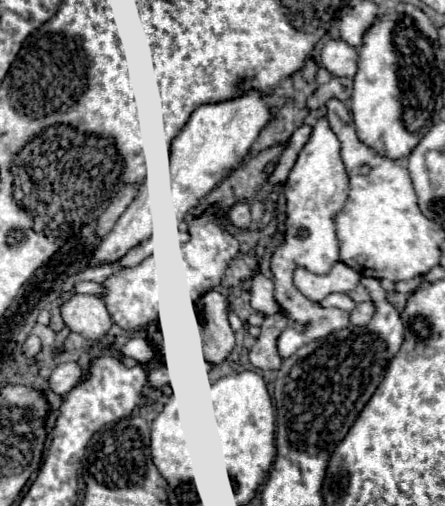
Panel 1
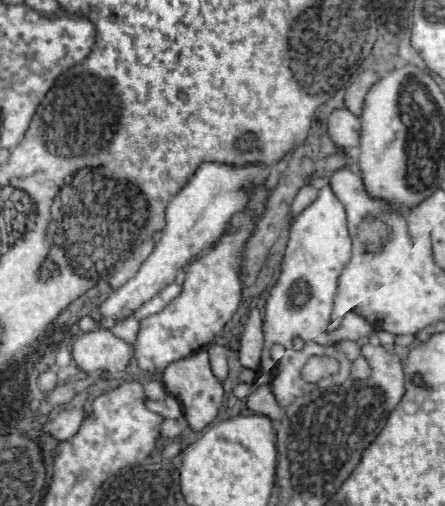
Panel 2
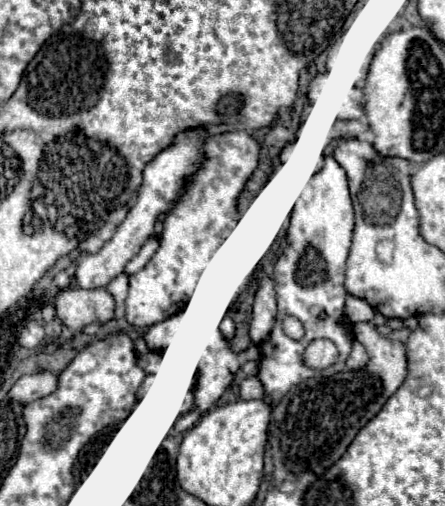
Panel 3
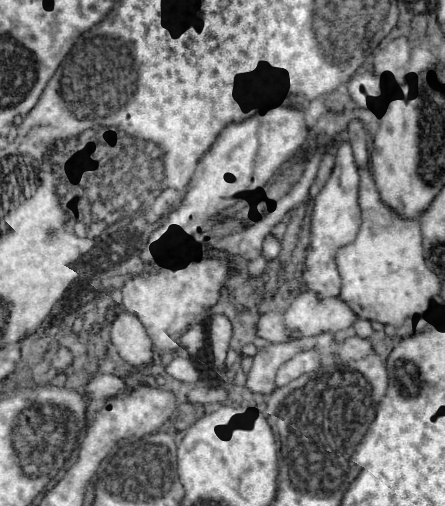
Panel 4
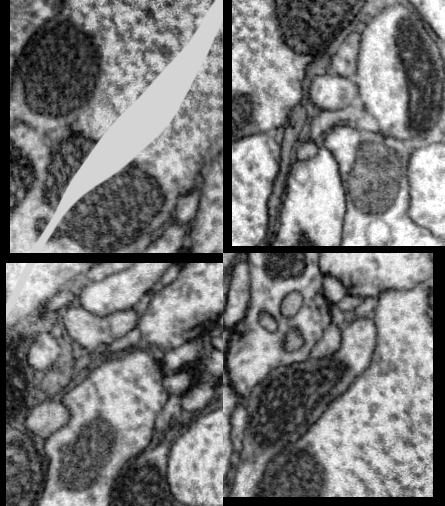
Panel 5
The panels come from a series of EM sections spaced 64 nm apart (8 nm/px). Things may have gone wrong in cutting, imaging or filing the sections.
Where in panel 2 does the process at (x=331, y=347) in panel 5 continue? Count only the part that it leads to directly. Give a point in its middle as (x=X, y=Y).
(x=362, y=370)

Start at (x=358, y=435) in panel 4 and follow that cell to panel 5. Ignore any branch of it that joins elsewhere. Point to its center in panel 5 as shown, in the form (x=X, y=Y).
(x=279, y=413)

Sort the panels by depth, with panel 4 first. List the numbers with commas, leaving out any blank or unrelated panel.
4, 1, 2, 3, 5

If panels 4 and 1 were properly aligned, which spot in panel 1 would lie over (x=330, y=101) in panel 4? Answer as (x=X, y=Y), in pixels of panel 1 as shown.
(x=304, y=66)

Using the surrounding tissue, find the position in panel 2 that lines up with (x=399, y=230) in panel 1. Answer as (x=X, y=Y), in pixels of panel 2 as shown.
(x=409, y=281)

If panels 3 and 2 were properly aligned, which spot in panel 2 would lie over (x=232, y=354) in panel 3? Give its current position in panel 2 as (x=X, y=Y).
(x=220, y=383)

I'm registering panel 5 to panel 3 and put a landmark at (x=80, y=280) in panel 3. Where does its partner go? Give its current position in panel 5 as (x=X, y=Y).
(x=93, y=299)

